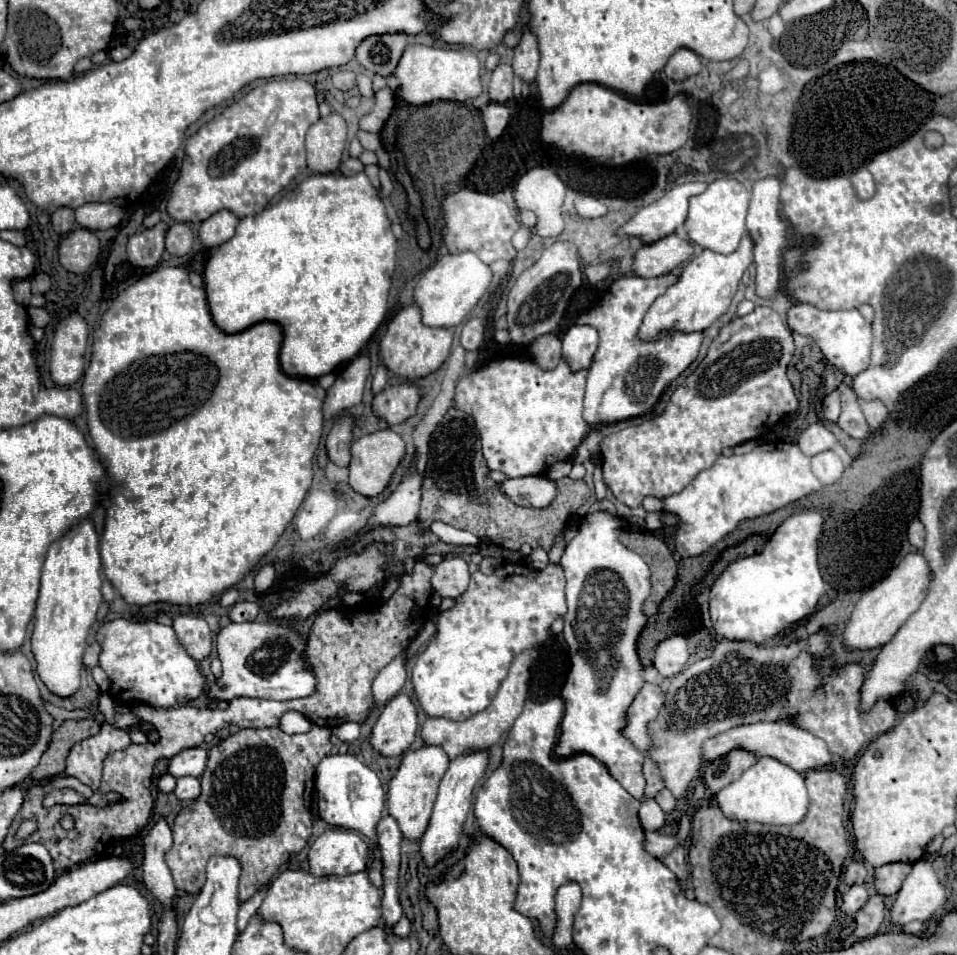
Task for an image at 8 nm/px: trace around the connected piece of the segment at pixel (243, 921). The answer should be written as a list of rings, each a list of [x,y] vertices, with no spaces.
[[[267,887],[259,889],[251,899],[247,899],[245,903],[241,903],[239,913],[237,913],[237,927],[239,927],[241,931],[247,927],[249,919],[251,919],[251,917],[255,915],[255,911],[259,909],[259,905],[261,905],[261,901],[263,901],[263,897],[265,897],[265,891],[267,891]]]

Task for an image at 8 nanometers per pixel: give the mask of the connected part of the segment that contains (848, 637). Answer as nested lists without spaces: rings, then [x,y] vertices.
[[[909,553],[879,585],[869,589],[853,607],[851,617],[843,629],[843,645],[851,651],[871,651],[893,639],[899,627],[917,611],[923,597],[927,595],[929,567],[921,553]]]

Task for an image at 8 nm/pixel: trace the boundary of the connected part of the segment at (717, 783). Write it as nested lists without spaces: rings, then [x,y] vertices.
[[[733,749],[731,753],[709,761],[703,765],[703,779],[709,785],[709,789],[715,793],[723,789],[725,785],[737,781],[745,769],[755,765],[757,755],[745,749]]]

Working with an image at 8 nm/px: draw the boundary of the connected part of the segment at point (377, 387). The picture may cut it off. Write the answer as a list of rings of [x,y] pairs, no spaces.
[[[379,365],[377,371],[375,371],[375,375],[373,375],[373,385],[371,385],[371,391],[373,391],[373,393],[379,393],[379,391],[385,387],[387,375],[389,375],[387,369],[385,369],[383,365]]]

